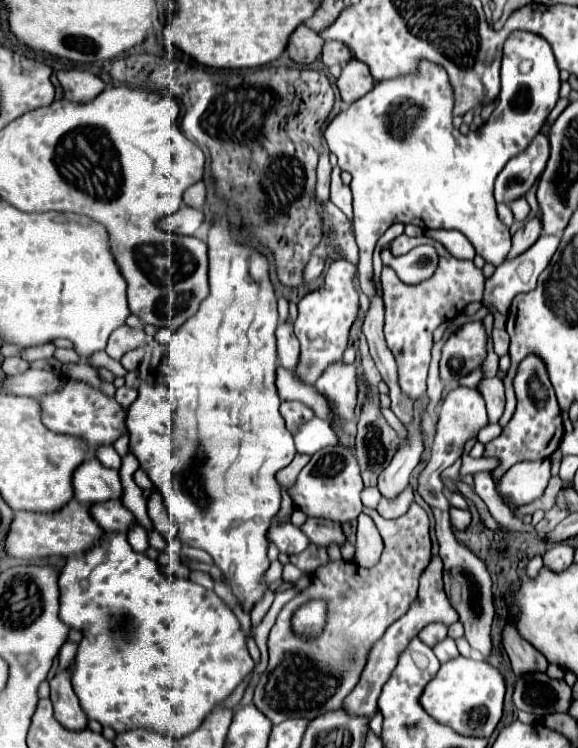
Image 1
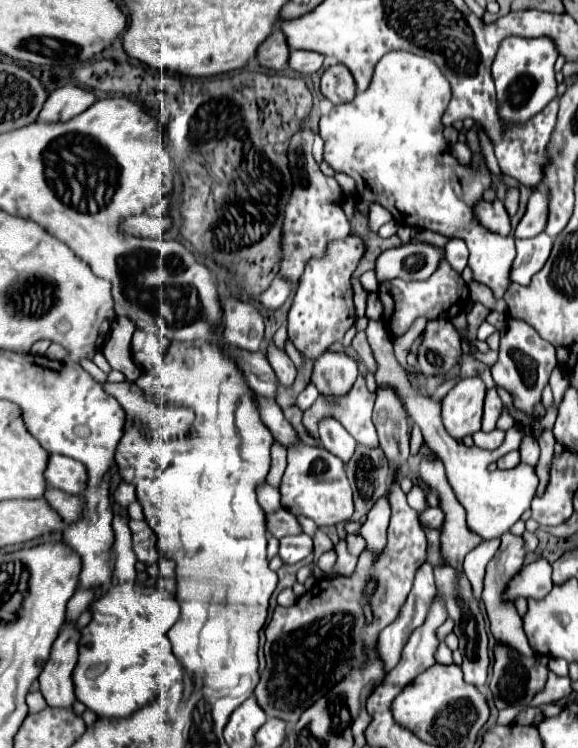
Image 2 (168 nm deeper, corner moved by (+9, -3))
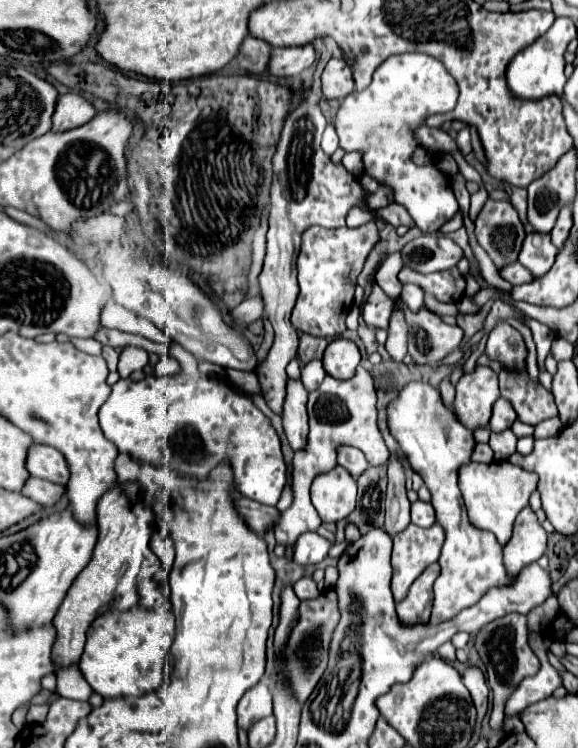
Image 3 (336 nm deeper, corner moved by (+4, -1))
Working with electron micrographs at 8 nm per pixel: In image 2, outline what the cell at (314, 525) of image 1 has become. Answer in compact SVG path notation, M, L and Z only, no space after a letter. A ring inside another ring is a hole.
M279 509L275 513L267 513L265 525L267 525L267 531L273 537L277 537L277 539L287 537L287 535L299 535L301 533L301 527L299 527L295 515L291 515L285 509Z

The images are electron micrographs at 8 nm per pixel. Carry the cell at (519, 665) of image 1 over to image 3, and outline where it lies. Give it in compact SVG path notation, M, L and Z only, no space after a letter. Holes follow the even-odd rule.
M530 507L522 509L516 517L512 537L502 551L506 573L510 575L516 575L524 565L538 561L538 557L546 551L546 531Z

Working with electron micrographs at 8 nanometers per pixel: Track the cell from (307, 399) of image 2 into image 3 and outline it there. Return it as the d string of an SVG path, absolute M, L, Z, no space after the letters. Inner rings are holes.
M314 359L302 367L302 383L308 391L318 389L318 385L324 381L324 377L326 377L326 371L322 367L322 361Z

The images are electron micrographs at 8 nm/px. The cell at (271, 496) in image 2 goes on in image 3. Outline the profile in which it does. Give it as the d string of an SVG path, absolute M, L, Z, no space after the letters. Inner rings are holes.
M182 347L180 351L182 371L178 375L150 375L144 381L120 379L112 385L112 393L100 409L104 435L120 453L168 465L182 475L206 477L228 457L234 467L236 489L258 503L276 505L286 483L286 465L270 419L248 397L234 395L228 381L202 375L194 357Z

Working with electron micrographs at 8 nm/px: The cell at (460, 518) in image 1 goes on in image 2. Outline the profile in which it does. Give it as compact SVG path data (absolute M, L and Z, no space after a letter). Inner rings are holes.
M427 507L423 513L419 513L419 523L425 525L425 527L431 527L431 529L439 529L443 517L445 515L443 515L443 511L439 507L435 507L435 509Z

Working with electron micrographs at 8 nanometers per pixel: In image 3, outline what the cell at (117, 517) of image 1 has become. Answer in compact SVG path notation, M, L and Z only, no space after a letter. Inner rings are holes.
M28 479L22 493L30 499L34 499L36 503L40 503L42 507L54 507L62 495L64 495L64 487L56 485L56 483L48 483L48 481L42 481L42 479Z

